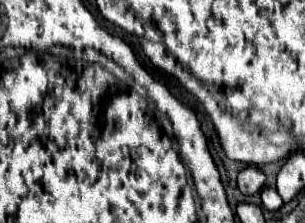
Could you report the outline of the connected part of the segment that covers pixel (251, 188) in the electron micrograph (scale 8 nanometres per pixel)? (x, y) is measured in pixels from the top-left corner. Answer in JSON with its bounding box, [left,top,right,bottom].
[237,166,265,196]

